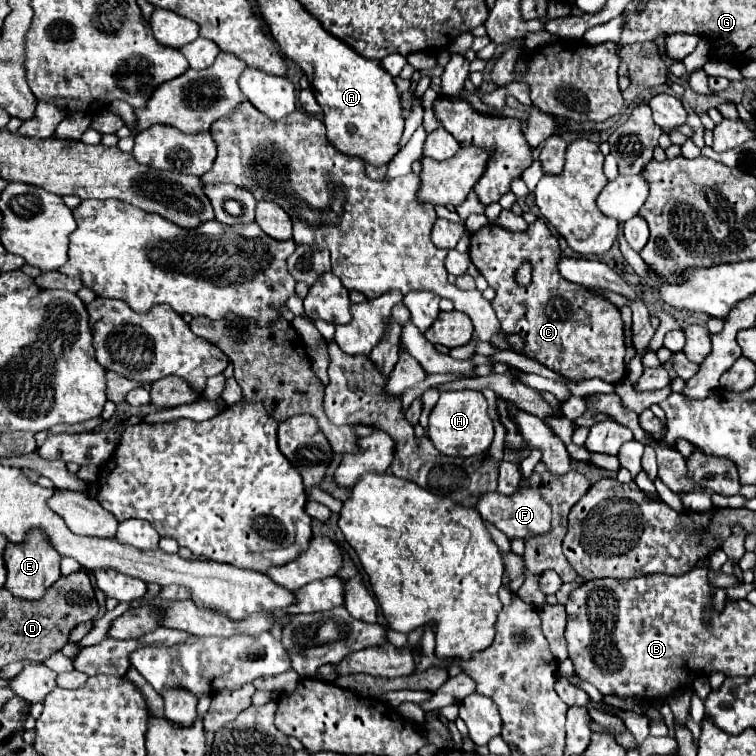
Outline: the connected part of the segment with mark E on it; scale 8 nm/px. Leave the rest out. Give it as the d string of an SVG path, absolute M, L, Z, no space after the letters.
M32 530L22 546L8 544L4 550L4 564L8 572L8 580L4 586L6 590L10 590L10 594L22 600L42 598L44 592L60 578L60 556L54 554L52 546L48 544L48 540L40 530Z

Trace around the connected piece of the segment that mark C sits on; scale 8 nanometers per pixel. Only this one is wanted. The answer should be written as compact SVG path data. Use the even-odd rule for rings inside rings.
M542 218L530 224L526 232L510 232L502 226L488 224L470 236L470 260L496 290L492 306L500 320L502 336L520 334L526 346L522 350L526 358L540 362L570 382L600 378L608 384L618 384L628 374L620 310L584 286L564 280L556 266L558 256L558 240ZM526 260L534 266L532 284L518 286L514 274Z

